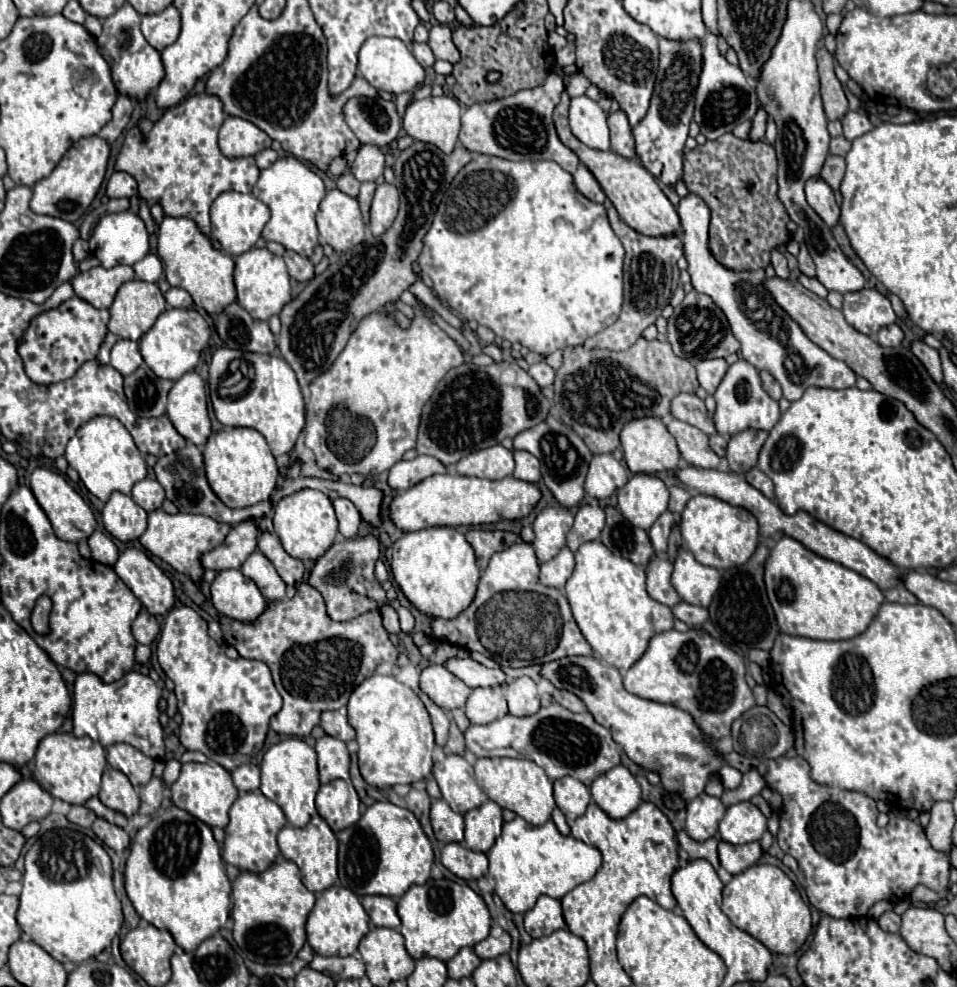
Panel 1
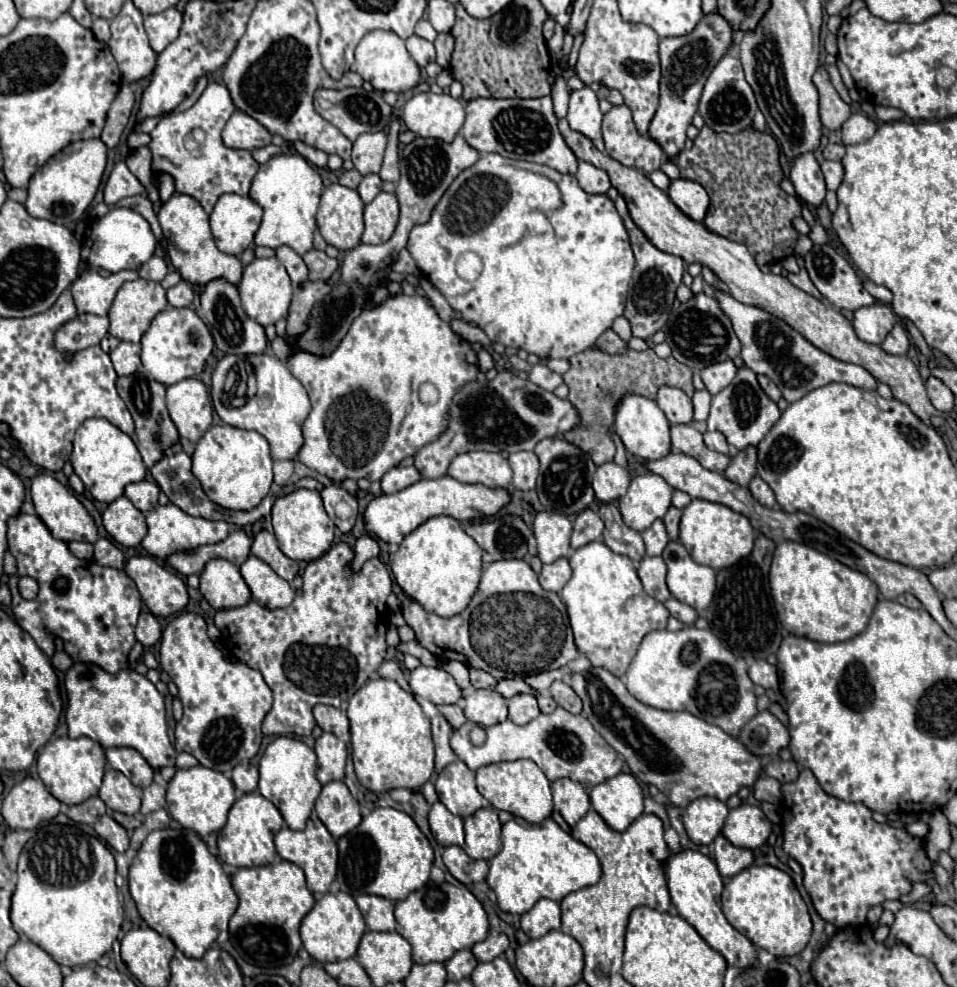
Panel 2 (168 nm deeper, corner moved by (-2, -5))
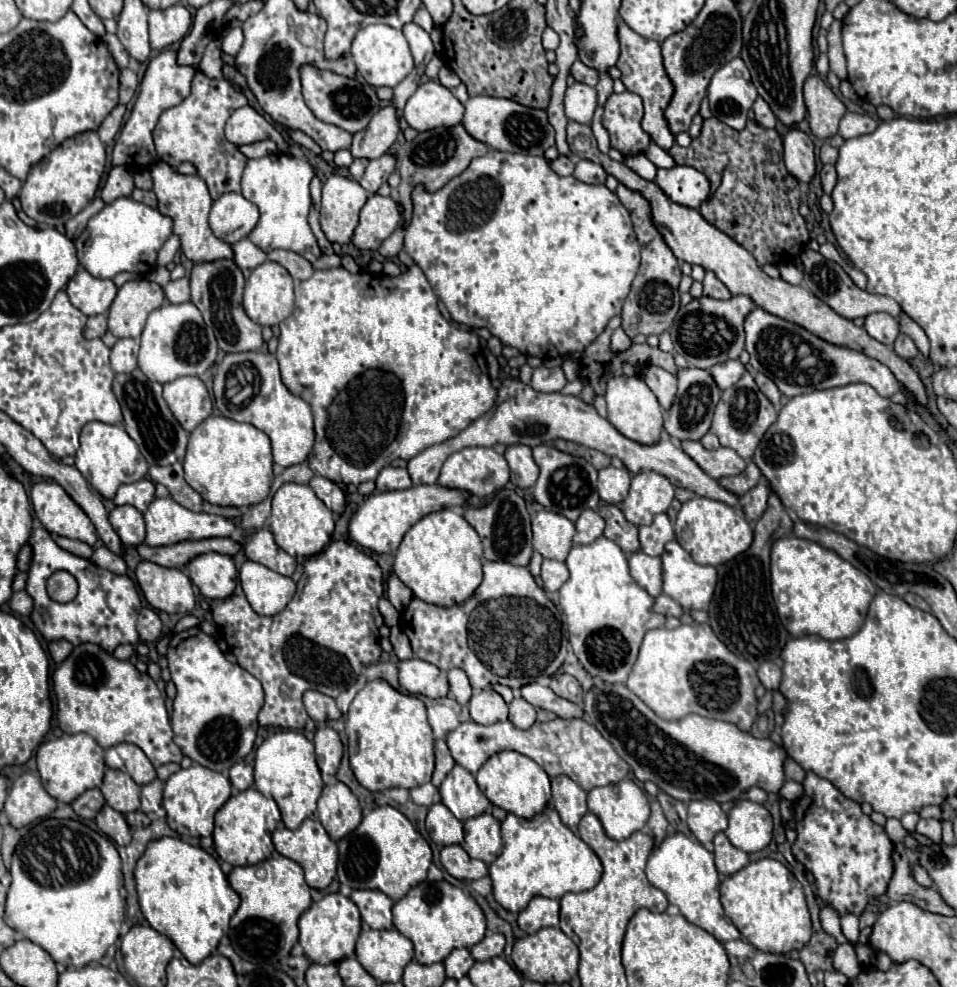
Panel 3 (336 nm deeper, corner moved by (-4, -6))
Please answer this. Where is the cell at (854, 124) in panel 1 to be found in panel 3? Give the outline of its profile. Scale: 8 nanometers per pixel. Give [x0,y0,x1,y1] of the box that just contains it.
[838,112,878,140]

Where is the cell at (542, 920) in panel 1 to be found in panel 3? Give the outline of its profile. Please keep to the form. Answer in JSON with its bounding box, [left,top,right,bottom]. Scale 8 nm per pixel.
[518,896,560,934]

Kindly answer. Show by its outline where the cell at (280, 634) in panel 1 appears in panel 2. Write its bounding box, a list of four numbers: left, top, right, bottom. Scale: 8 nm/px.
[214,543,392,735]

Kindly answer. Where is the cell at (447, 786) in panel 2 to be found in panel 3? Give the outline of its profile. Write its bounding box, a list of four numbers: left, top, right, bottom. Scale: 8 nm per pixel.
[440,764,490,822]

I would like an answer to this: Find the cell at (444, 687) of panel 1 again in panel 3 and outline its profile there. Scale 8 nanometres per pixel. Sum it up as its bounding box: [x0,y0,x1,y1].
[398,658,450,698]

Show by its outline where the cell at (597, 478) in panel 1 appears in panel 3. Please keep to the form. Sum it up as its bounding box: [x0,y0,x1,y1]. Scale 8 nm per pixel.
[598,466,630,504]

